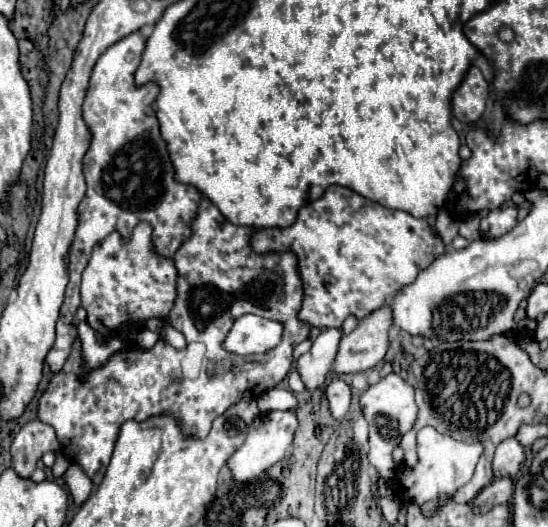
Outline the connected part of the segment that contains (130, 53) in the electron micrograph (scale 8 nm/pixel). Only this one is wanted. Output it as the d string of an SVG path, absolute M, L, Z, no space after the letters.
M134 32L104 52L90 76L88 94L82 106L84 122L92 132L92 140L84 156L84 178L88 190L78 206L78 228L68 250L70 282L56 322L56 342L46 356L46 364L52 372L62 370L76 338L74 316L80 308L80 276L96 244L112 232L120 232L122 240L128 242L136 224L148 222L152 226L154 250L164 258L174 258L182 242L192 236L192 220L198 214L202 194L194 186L174 180L174 168L154 112L158 86L134 86L134 72L140 64L142 50L144 38L140 32Z

